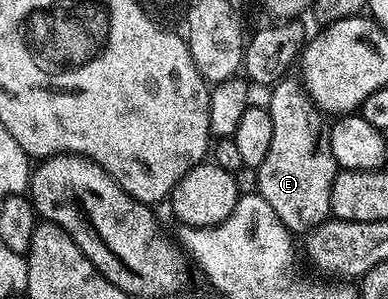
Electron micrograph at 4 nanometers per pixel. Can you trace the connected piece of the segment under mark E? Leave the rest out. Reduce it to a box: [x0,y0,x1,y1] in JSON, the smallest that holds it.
[257,79,340,235]

